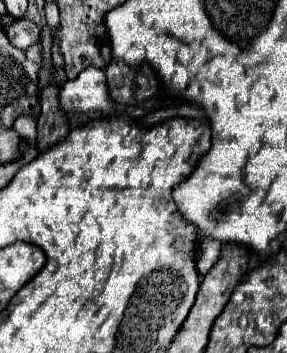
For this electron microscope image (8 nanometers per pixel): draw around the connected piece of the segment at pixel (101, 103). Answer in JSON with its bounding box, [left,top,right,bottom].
[59,68,115,114]

